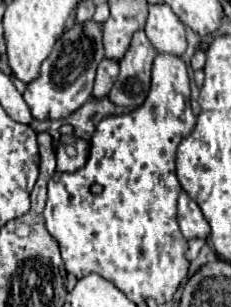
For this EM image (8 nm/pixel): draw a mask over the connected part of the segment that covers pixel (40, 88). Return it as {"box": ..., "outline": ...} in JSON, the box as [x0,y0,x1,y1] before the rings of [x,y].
{"box":[23,22,103,120],"outline":[[[87,22],[85,26],[75,24],[69,32],[65,32],[51,56],[43,62],[41,74],[27,84],[27,90],[23,94],[27,106],[31,108],[31,114],[35,120],[63,120],[69,114],[73,114],[77,108],[83,106],[83,102],[91,96],[93,90],[93,78],[97,64],[103,60],[103,44],[101,44],[101,26],[95,22]]]}

